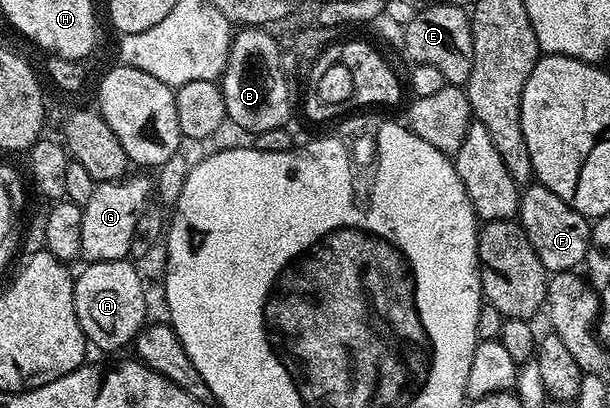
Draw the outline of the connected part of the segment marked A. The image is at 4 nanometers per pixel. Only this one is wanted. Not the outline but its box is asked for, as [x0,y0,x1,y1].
[74,258,148,350]

